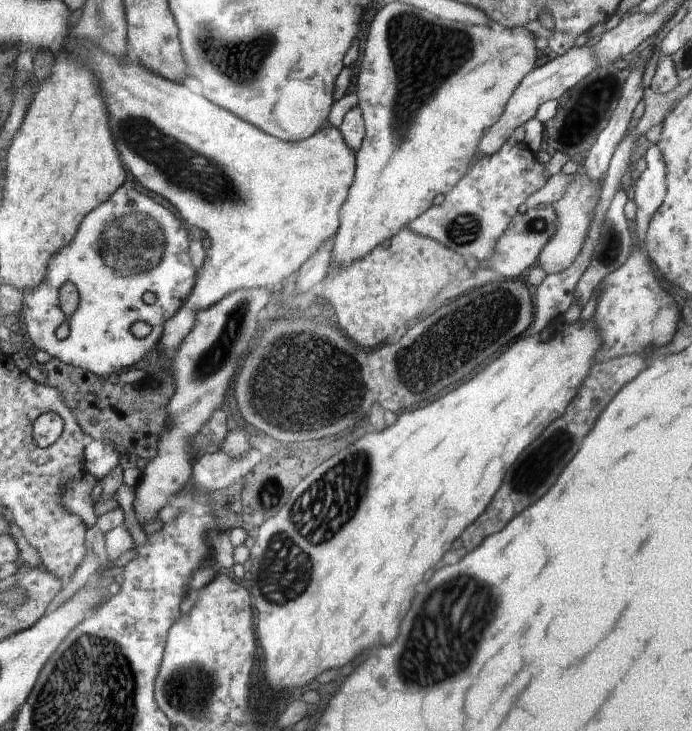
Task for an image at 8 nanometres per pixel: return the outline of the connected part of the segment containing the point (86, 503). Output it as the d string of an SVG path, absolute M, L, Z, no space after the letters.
M87 472L84 480L66 484L64 494L62 494L64 508L68 508L68 512L72 512L72 514L78 514L87 528L97 521L97 516L94 514L95 502L92 498L92 488L96 486L97 482L97 478Z

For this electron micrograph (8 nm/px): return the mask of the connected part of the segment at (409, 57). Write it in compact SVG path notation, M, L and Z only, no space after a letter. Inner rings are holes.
M398 1L390 2L379 9L374 19L371 20L370 30L367 30L364 58L362 58L358 81L352 85L352 89L358 96L357 105L360 107L364 119L365 134L358 152L355 153L355 174L348 192L348 198L340 208L340 226L338 226L335 234L332 262L330 262L328 274L332 270L336 270L336 268L350 266L352 262L356 262L356 260L364 258L366 254L370 254L376 246L380 246L385 240L392 239L411 220L426 212L428 207L432 205L432 200L436 195L448 194L460 182L460 179L463 178L476 159L476 148L479 146L480 138L502 116L502 112L504 112L504 108L506 108L506 104L510 100L510 94L522 82L524 76L530 74L530 71L536 66L536 59L541 56L534 46L536 38L524 26L514 26L512 28L498 28L495 26L492 28L493 25L491 24L470 26L470 24L460 24L456 20L442 19L431 12Z

